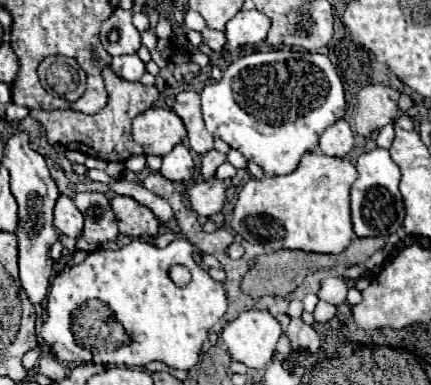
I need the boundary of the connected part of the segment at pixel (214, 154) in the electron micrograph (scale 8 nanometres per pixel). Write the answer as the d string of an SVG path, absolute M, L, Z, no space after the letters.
M210 150L208 154L204 154L202 156L202 166L200 166L200 174L204 176L204 180L212 178L214 172L216 172L216 168L220 164L224 164L224 162L226 162L226 154L220 154L218 150Z

